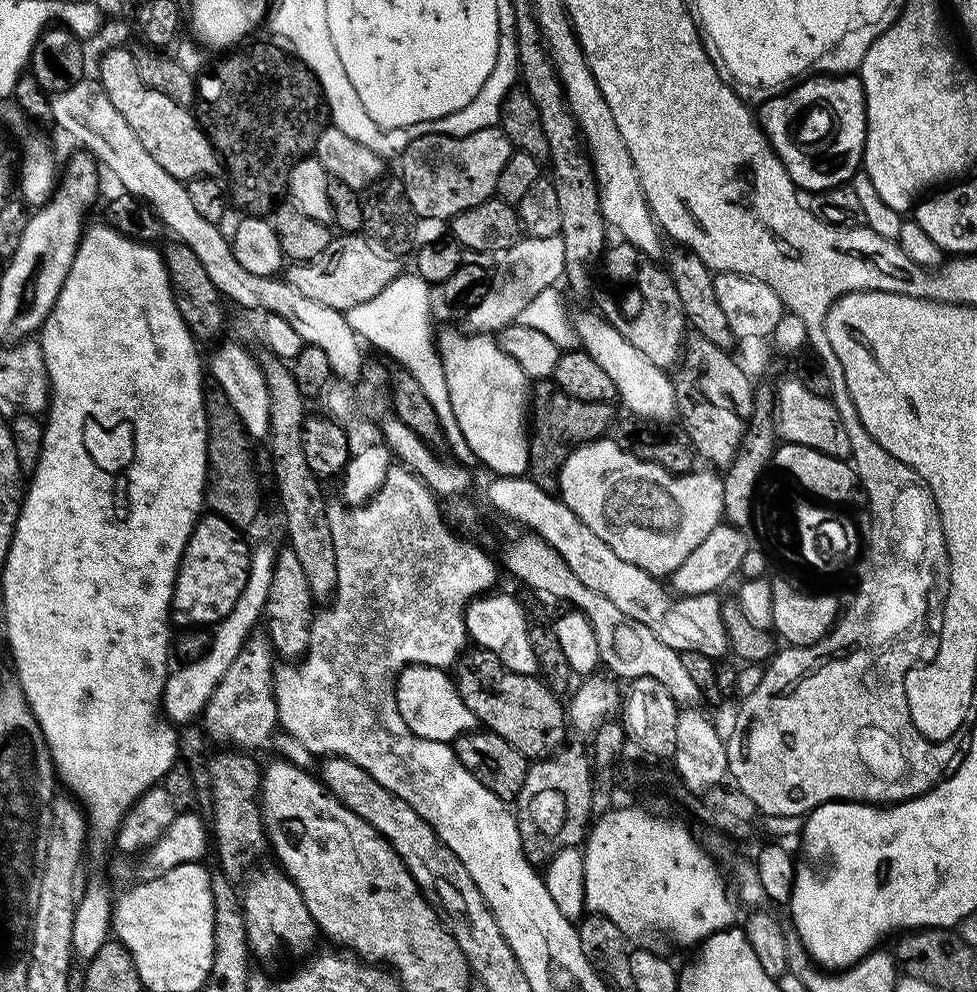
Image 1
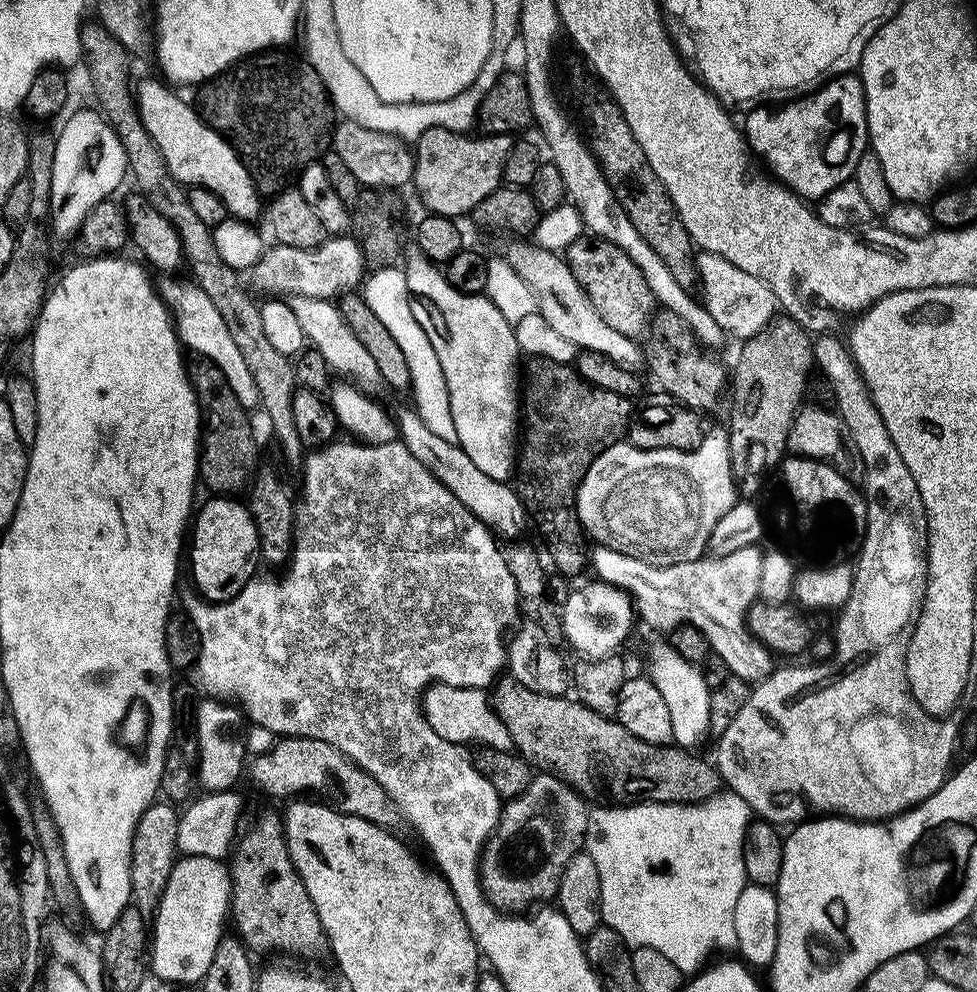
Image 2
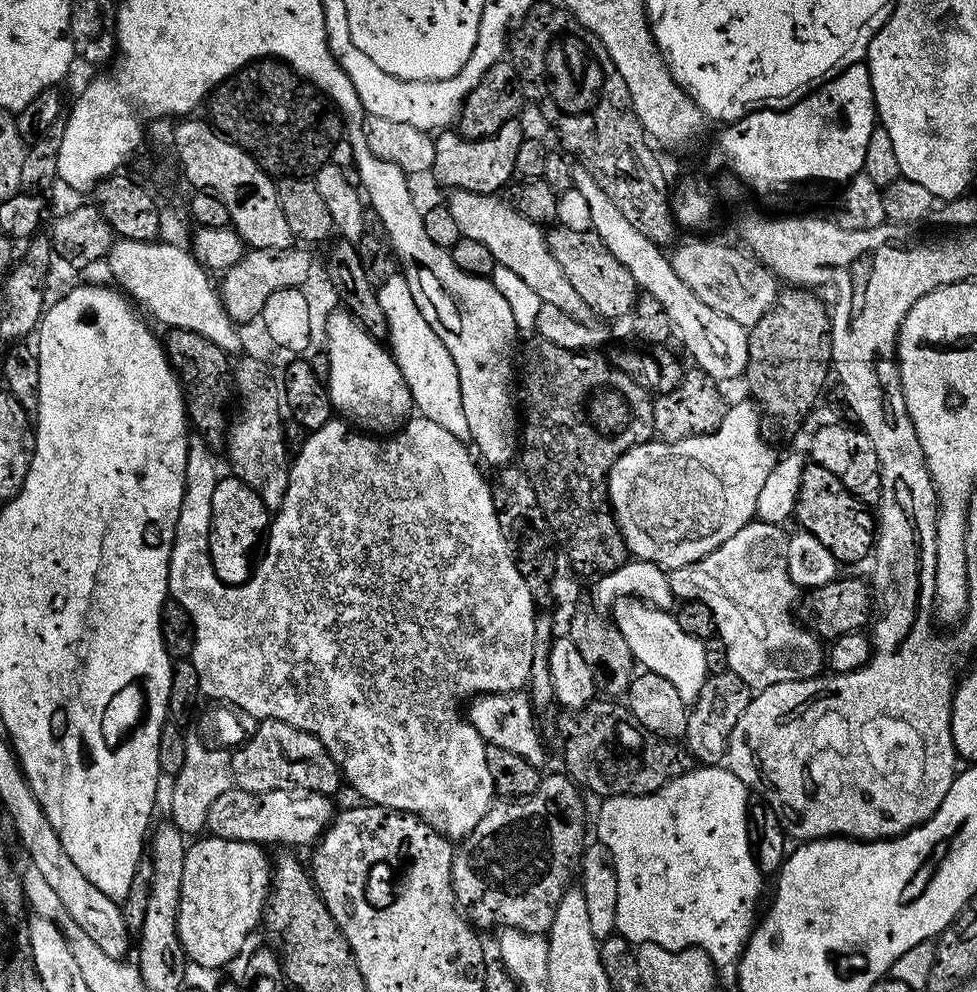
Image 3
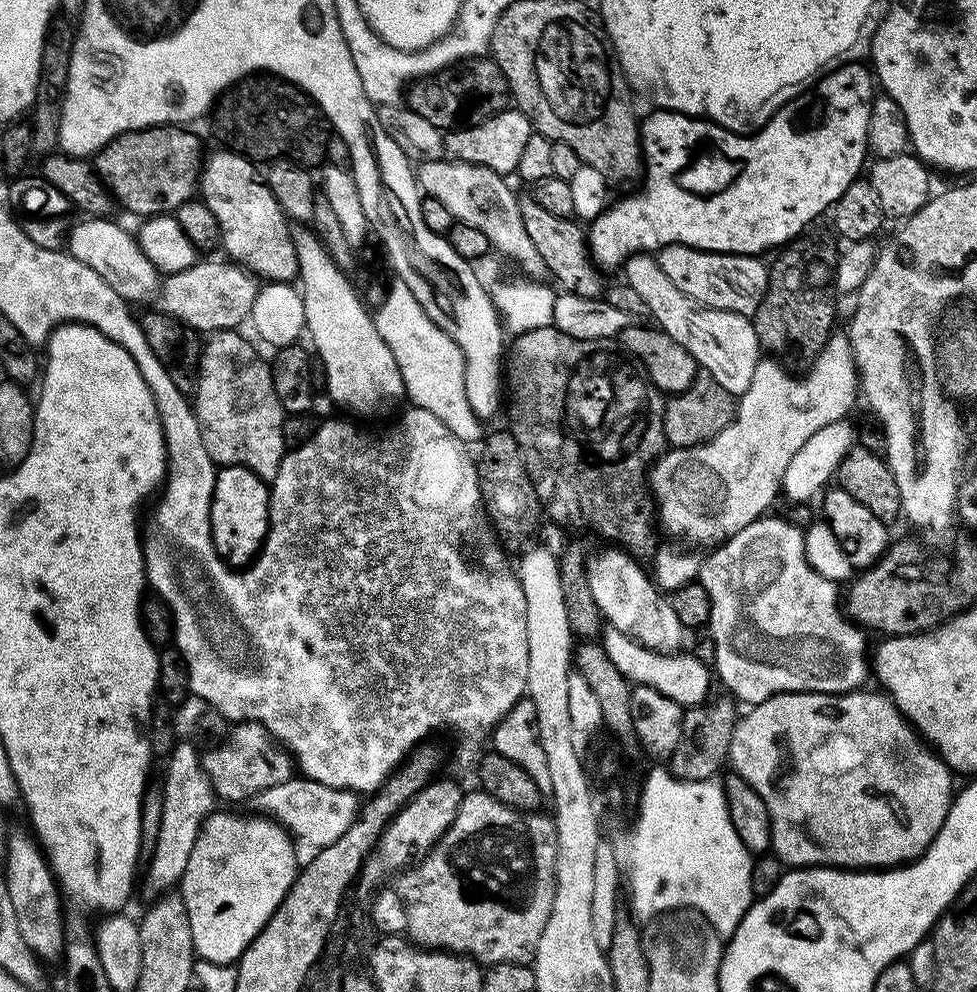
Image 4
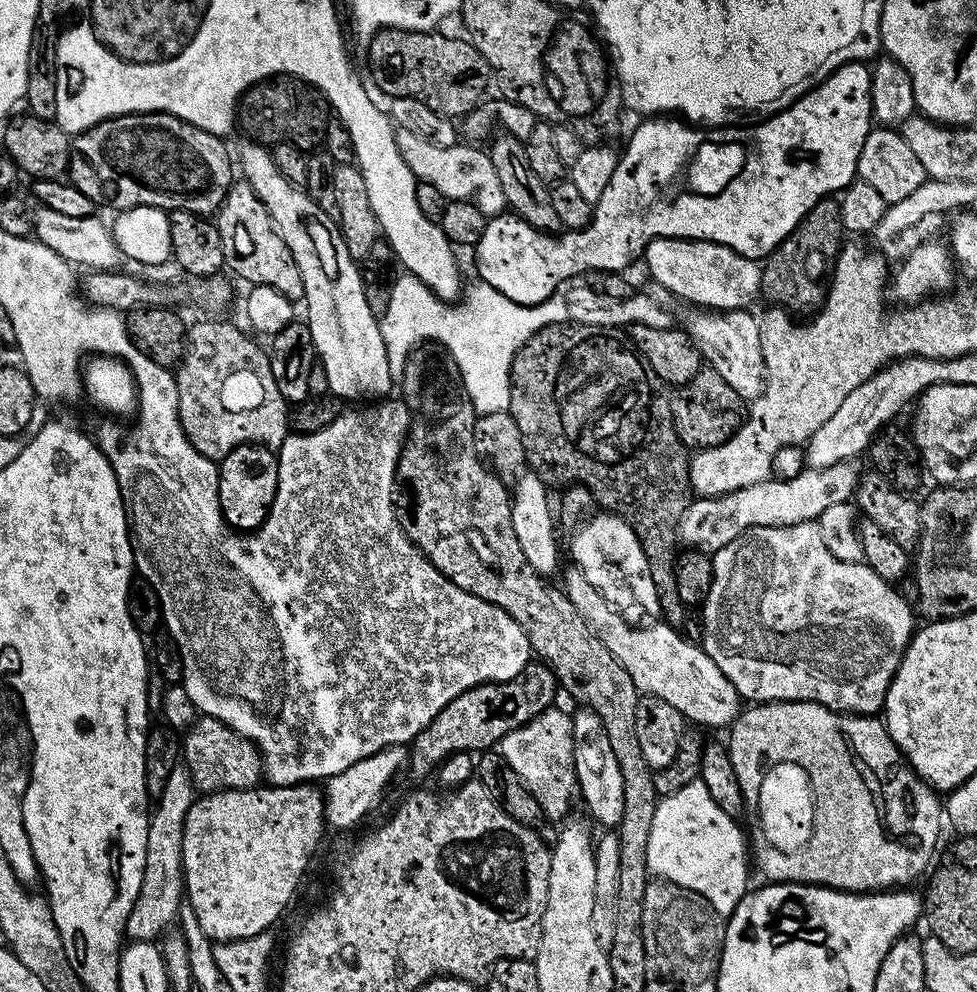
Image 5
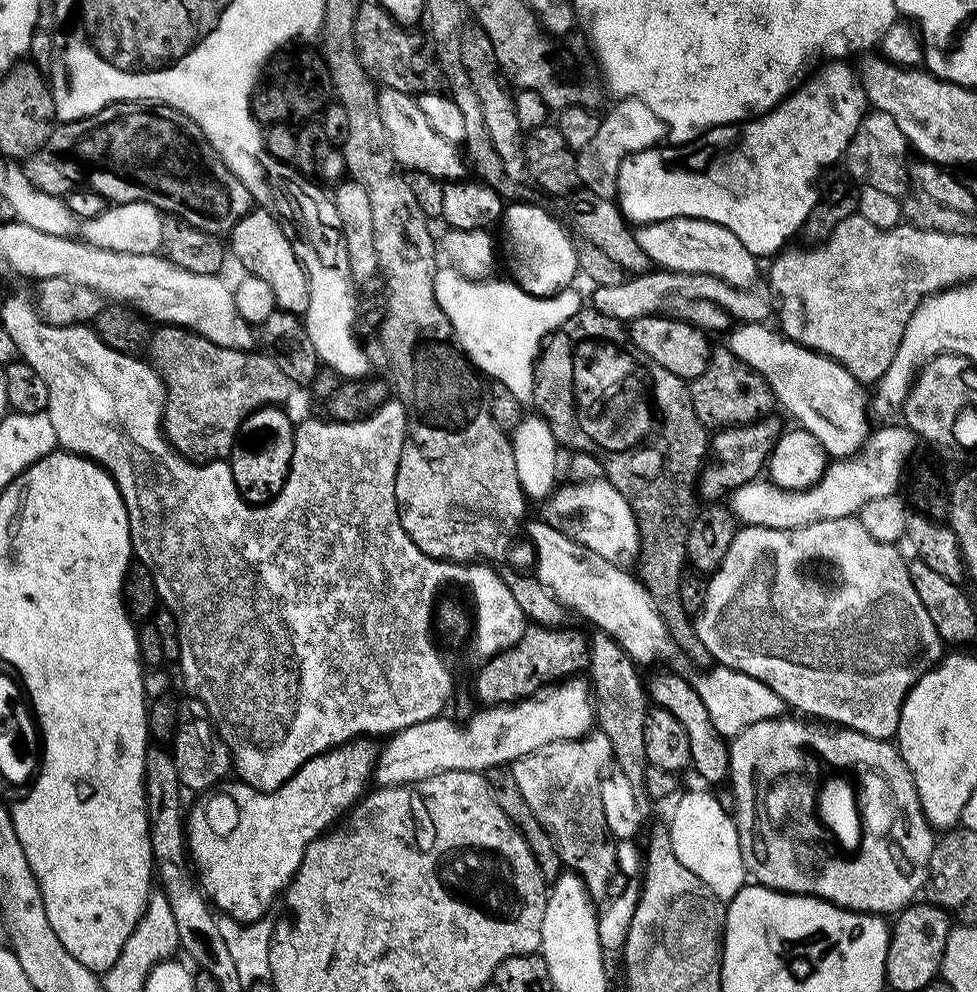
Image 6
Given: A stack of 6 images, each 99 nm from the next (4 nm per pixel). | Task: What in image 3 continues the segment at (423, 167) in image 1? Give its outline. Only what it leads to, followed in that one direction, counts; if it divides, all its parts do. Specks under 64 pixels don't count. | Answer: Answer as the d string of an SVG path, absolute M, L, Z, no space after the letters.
M519 119L506 122L502 130L481 140L468 140L456 130L441 131L435 137L436 145L434 146L434 162L430 169L431 175L436 175L437 182L445 184L445 189L448 190L499 193L501 191L499 188L513 179L518 150L526 138L526 132L520 123Z

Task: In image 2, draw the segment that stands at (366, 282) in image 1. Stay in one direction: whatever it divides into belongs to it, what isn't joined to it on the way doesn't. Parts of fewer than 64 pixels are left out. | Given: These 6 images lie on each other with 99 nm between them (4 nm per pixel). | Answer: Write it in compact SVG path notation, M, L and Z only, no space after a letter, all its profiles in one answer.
M329 235L316 248L299 248L298 246L286 246L285 244L273 243L265 247L258 262L250 269L252 280L260 288L265 288L268 294L283 294L285 297L302 295L306 298L335 301L344 293L351 293L361 287L366 276L366 265L360 244L351 235Z

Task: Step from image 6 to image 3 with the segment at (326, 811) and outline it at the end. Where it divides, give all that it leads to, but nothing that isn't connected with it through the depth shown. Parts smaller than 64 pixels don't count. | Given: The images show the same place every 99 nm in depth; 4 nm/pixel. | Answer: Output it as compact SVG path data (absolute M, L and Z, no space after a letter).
M211 834L201 835L185 847L182 862L182 894L178 910L178 938L189 961L202 967L220 970L224 968L223 964L230 963L243 950L248 935L261 923L268 903L273 861L264 852L267 851L254 842L227 840Z

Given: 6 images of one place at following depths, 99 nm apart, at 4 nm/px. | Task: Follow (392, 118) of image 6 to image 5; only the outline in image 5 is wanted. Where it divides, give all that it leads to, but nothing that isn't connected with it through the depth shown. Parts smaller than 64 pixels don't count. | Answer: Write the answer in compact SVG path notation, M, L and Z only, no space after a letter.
M415 134L401 135L398 143L402 158L406 166L410 166L410 170L416 175L417 181L442 190L445 200L449 202L467 200L486 218L497 216L505 211L502 182L498 182L498 170L494 170L491 155L485 149L484 152L480 149L483 147L460 142L455 148L445 150Z

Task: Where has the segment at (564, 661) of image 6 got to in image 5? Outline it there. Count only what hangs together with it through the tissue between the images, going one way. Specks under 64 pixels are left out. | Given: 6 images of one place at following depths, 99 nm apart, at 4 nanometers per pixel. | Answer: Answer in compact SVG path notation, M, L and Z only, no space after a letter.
M543 662L529 663L522 674L518 674L512 680L507 680L501 684L479 684L476 688L466 690L454 698L438 715L428 723L424 729L411 741L410 756L416 759L416 765L413 766L412 772L416 776L424 776L428 771L435 769L444 763L449 756L456 752L467 752L469 754L479 754L485 750L492 750L499 745L500 739L510 730L518 730L524 724L529 724L538 714L542 714L550 707L557 703L556 692L558 693L558 681L555 673L549 665Z

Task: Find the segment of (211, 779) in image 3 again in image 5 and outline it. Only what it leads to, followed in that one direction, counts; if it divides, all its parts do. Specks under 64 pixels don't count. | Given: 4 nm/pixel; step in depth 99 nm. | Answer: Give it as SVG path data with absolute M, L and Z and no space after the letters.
M177 766L170 770L166 790L162 790L160 799L155 801L150 812L146 834L146 866L142 870L142 890L138 890L138 898L134 902L134 910L130 910L126 929L132 940L159 941L177 923L181 907L186 900L182 834L186 814L197 795L187 768Z

